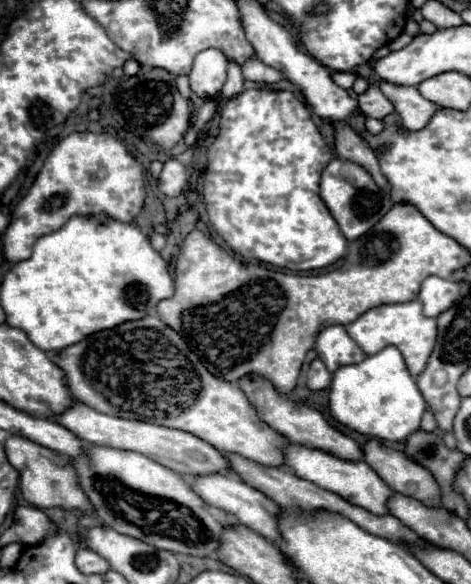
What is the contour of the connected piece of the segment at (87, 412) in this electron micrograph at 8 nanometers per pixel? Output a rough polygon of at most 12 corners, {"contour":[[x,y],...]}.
{"contour":[[74,403],[56,417],[80,439],[136,451],[188,477],[226,473],[222,453],[180,429]]}

